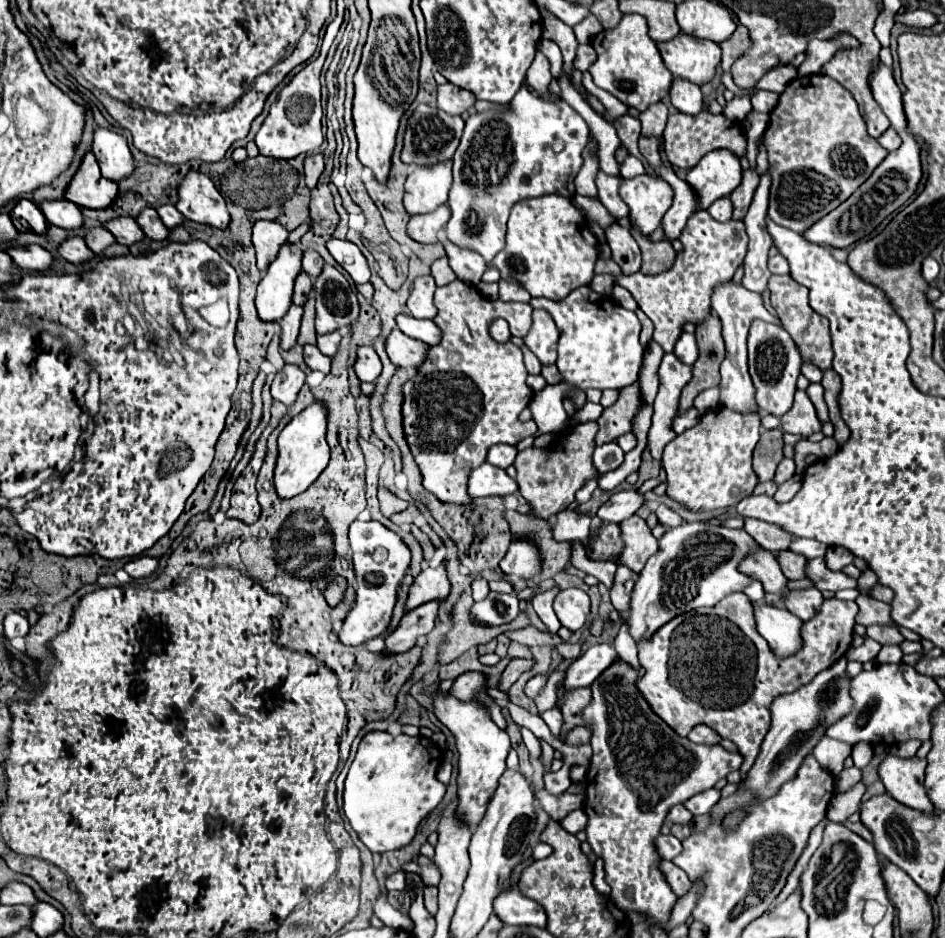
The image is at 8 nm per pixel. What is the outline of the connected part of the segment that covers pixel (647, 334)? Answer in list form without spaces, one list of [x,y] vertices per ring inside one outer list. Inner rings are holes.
[[[636,308],[636,314],[638,314],[638,318],[640,318],[640,322],[642,322],[642,332],[640,332],[640,342],[642,342],[642,346],[644,348],[648,348],[648,344],[650,344],[650,340],[652,340],[654,326],[653,323],[650,322],[650,318],[640,310],[640,308]]]

